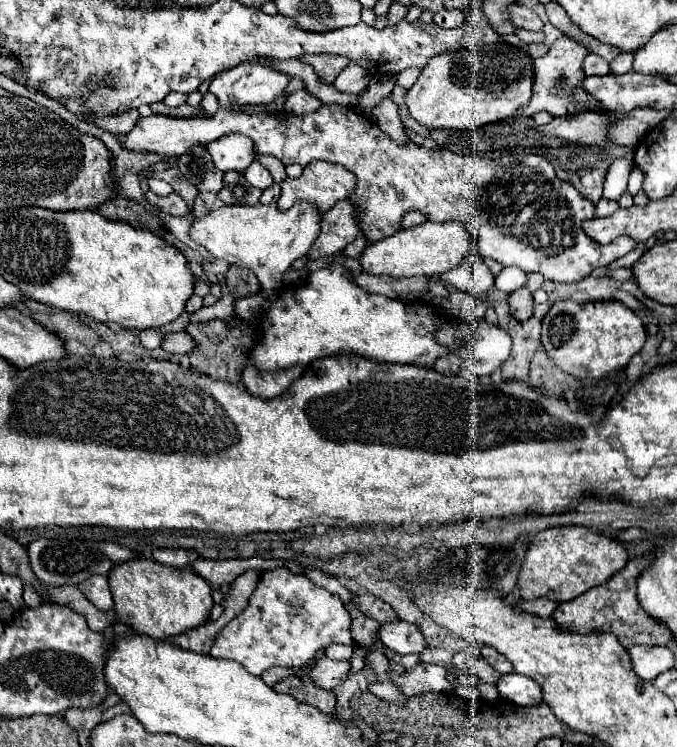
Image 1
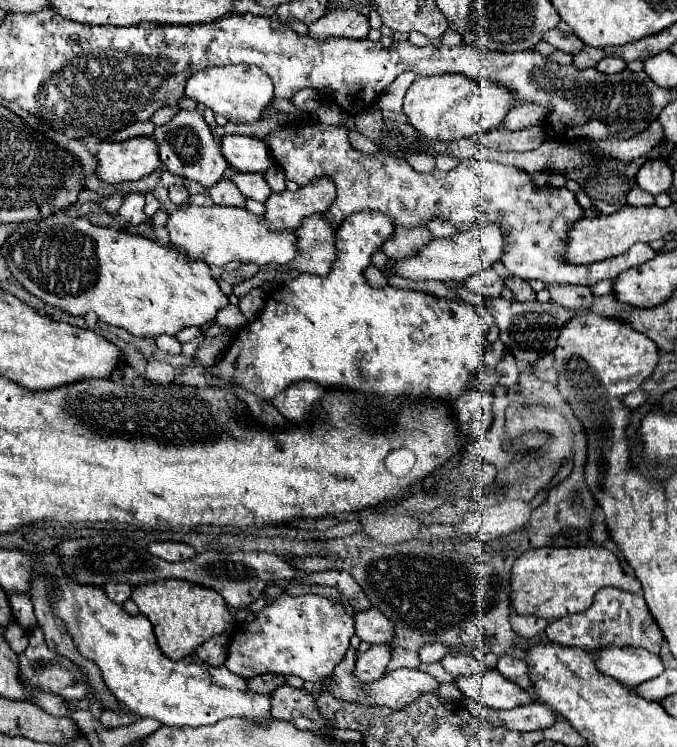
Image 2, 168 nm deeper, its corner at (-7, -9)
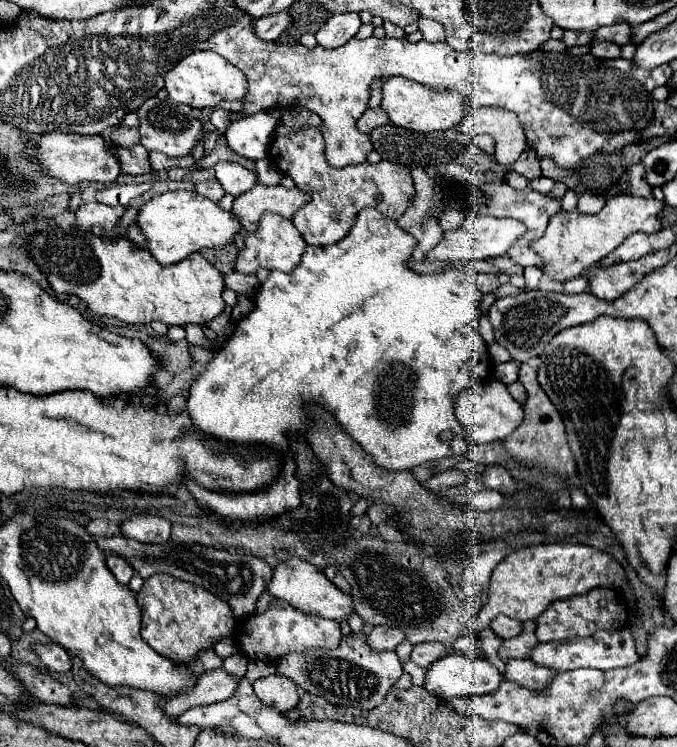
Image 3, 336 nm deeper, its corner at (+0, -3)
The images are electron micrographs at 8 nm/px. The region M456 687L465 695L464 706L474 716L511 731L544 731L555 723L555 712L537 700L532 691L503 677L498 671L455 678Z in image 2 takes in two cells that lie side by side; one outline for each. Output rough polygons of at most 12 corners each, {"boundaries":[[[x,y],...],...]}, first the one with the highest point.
{"boundaries":[[[498,671],[455,678],[456,687],[498,710],[531,706],[532,691]],[[464,700],[474,716],[511,731],[544,731],[555,712],[531,706],[492,709]]]}

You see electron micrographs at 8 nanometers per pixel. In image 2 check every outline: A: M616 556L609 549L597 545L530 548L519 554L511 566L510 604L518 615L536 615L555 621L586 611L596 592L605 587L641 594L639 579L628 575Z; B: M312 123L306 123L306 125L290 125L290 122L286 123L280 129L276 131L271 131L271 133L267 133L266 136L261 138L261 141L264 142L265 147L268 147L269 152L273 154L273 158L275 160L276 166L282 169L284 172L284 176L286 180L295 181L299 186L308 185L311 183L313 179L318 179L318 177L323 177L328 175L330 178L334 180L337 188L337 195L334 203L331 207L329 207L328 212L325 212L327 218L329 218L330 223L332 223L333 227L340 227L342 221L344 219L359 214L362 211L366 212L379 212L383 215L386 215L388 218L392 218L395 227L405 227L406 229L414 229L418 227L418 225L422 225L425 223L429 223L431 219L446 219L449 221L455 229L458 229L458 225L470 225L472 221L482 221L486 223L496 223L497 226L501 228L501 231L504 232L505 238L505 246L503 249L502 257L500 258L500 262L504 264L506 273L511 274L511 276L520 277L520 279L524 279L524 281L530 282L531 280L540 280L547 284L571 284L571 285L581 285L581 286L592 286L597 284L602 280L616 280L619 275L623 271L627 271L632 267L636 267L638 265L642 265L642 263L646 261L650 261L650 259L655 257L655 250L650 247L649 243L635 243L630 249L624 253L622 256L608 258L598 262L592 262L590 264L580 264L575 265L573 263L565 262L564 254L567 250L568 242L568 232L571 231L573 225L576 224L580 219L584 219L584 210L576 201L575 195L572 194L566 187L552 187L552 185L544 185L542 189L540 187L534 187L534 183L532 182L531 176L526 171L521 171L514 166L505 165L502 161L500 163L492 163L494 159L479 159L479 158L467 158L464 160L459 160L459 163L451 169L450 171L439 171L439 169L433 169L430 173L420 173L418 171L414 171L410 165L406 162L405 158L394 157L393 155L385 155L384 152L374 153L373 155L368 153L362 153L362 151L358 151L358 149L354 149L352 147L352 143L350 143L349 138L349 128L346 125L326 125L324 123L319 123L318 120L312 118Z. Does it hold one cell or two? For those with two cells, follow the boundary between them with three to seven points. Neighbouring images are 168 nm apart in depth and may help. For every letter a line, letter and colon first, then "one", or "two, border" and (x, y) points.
A: one
B: one

